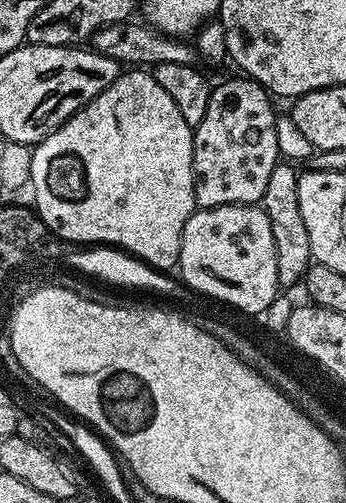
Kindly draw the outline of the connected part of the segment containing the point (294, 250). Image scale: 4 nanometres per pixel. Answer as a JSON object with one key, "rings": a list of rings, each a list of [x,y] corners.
{"rings":[[[278,162],[267,177],[267,189],[263,193],[260,206],[265,208],[271,221],[271,237],[275,237],[275,269],[277,281],[282,288],[293,287],[302,282],[307,269],[314,262],[311,253],[311,241],[307,238],[307,225],[303,225],[303,213],[299,213],[299,174],[292,162]]]}

